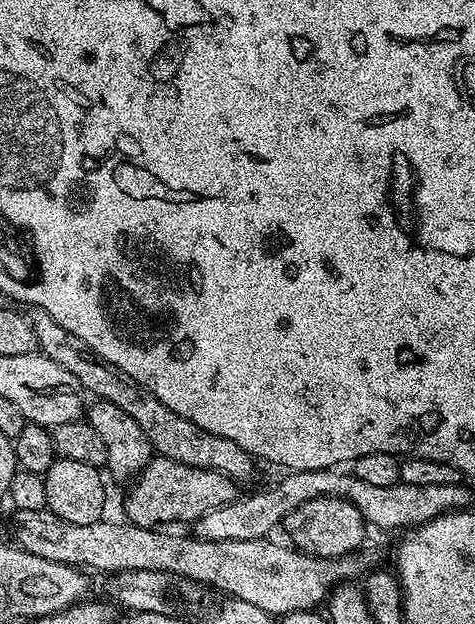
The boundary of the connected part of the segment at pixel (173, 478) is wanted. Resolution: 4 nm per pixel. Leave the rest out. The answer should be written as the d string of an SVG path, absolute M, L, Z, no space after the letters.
M153 456L149 464L142 469L142 472L129 485L130 489L126 493L126 514L125 520L131 525L139 525L145 529L155 527L170 527L173 521L190 521L196 523L208 511L212 511L221 505L227 505L237 501L240 493L237 484L230 477L214 469L194 468L188 464L177 463L174 459L167 457Z

